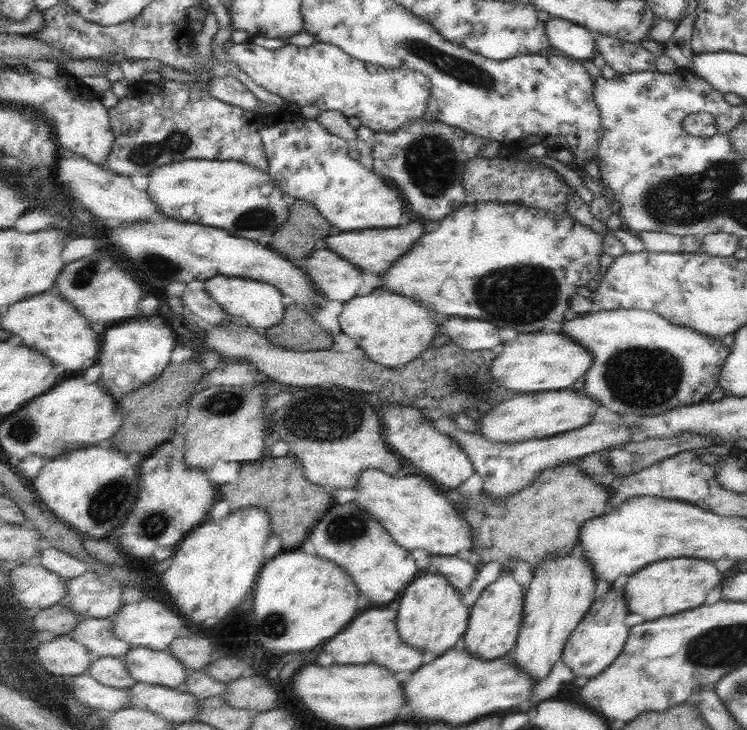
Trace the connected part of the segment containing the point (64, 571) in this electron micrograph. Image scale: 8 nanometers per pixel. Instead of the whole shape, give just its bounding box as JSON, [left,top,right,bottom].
[39,546,85,580]

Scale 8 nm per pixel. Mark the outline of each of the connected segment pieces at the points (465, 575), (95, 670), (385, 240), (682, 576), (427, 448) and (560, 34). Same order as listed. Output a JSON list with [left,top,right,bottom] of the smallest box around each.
[[421,556,479,594],[85,658,135,688],[323,222,429,296],[623,558,725,620],[381,404,475,490],[545,18,595,62]]

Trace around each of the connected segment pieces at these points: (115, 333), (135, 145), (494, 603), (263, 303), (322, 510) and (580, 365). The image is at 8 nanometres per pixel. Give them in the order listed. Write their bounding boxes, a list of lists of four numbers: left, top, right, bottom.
[[97,320,181,402],[107,66,269,176],[463,572,525,660],[203,276,287,332],[217,456,333,550],[489,332,591,392]]

